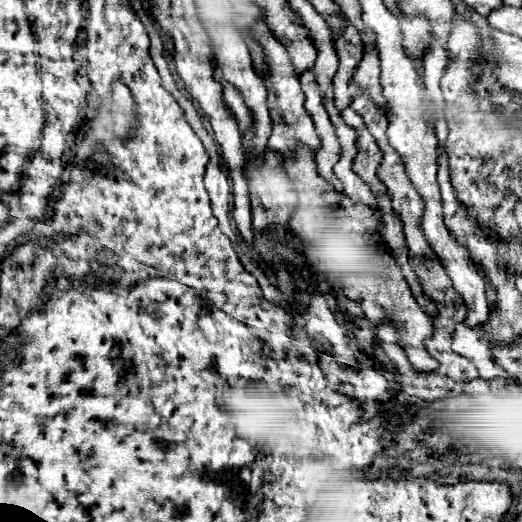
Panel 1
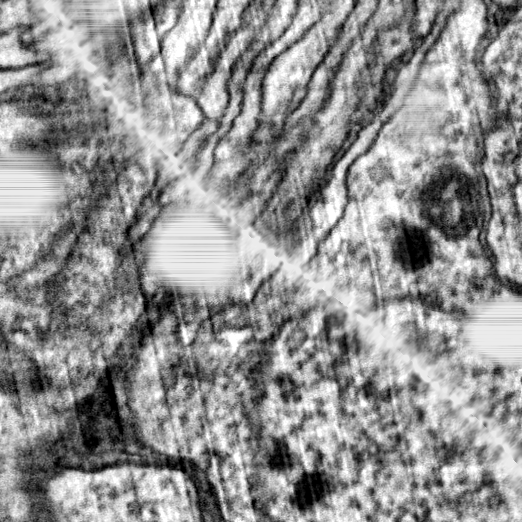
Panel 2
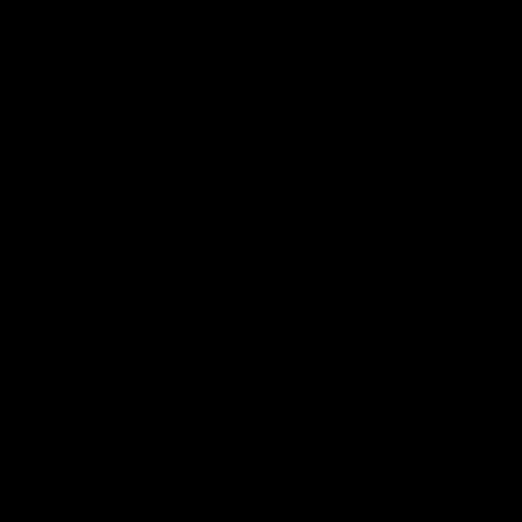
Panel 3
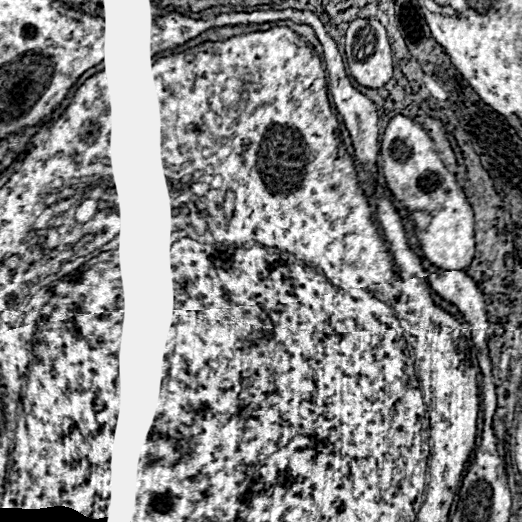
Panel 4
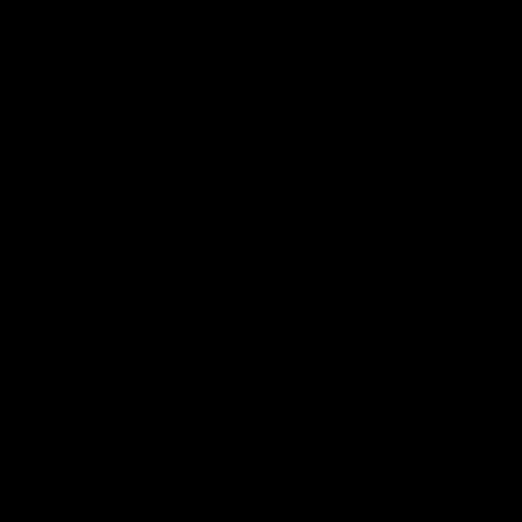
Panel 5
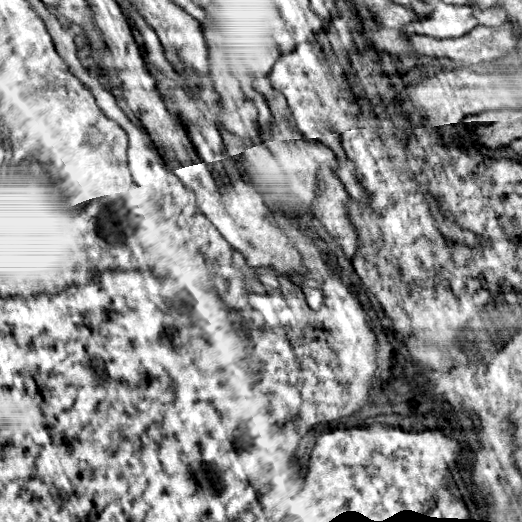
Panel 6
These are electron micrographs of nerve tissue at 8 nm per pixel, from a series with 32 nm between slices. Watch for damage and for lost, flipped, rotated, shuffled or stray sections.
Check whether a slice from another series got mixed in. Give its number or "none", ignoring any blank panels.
4

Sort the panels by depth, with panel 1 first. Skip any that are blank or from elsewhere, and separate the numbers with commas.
1, 2, 6

